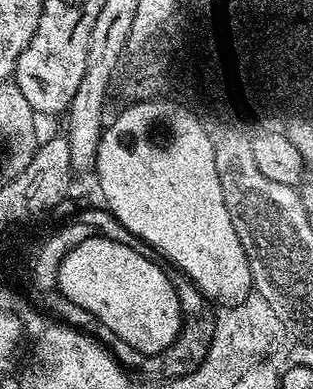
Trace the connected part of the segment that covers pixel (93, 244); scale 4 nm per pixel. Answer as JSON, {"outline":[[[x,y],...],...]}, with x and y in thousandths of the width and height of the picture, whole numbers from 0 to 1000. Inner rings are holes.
{"outline":[[[272,609],[208,656],[179,702],[176,730],[192,733],[188,761],[288,799],[409,887],[412,900],[476,913],[518,905],[565,877],[578,841],[569,758],[546,733],[527,686],[495,681],[457,648],[422,643],[390,625],[335,609]]]}

